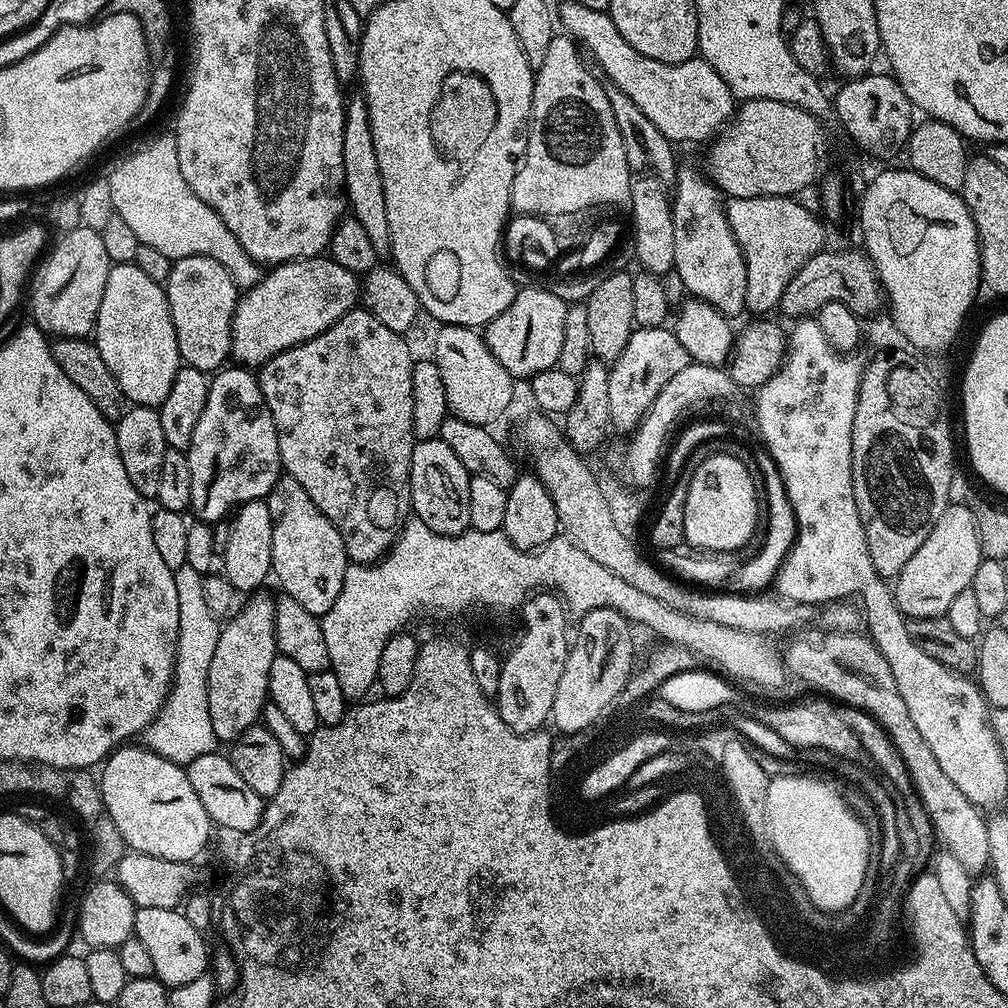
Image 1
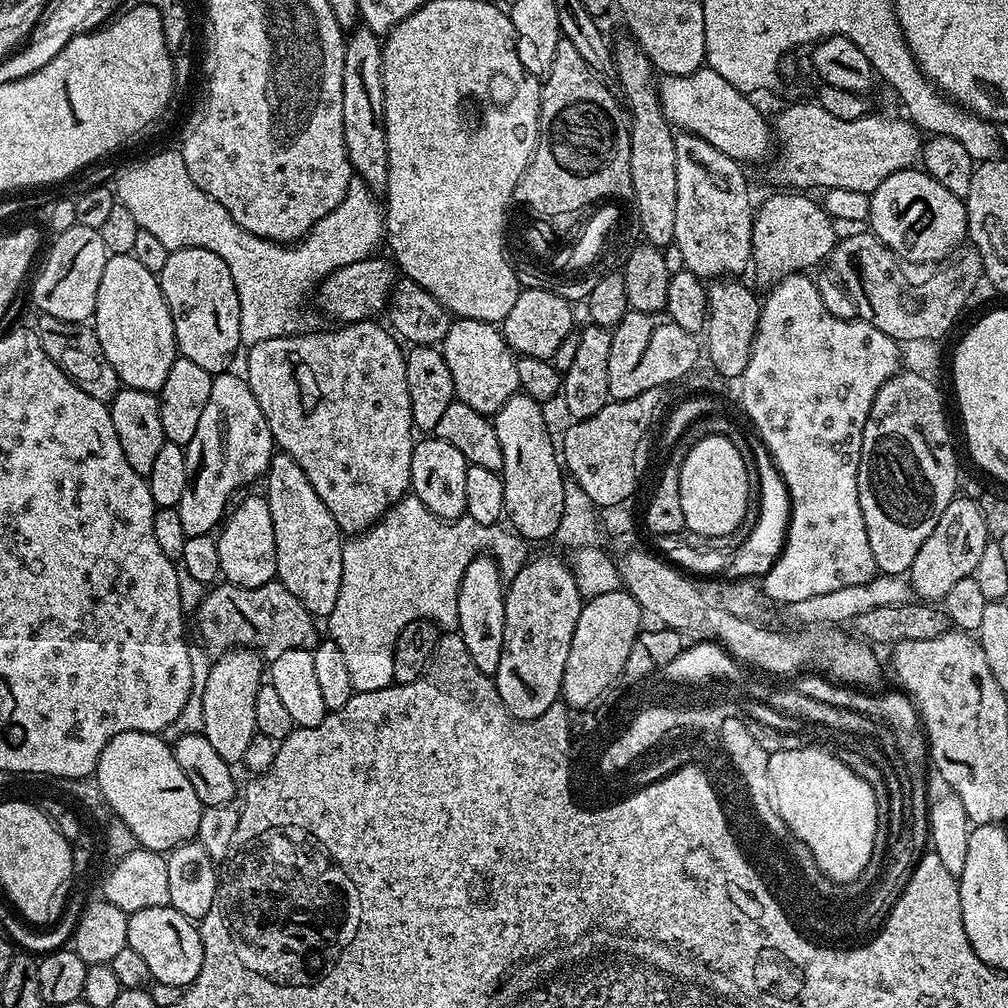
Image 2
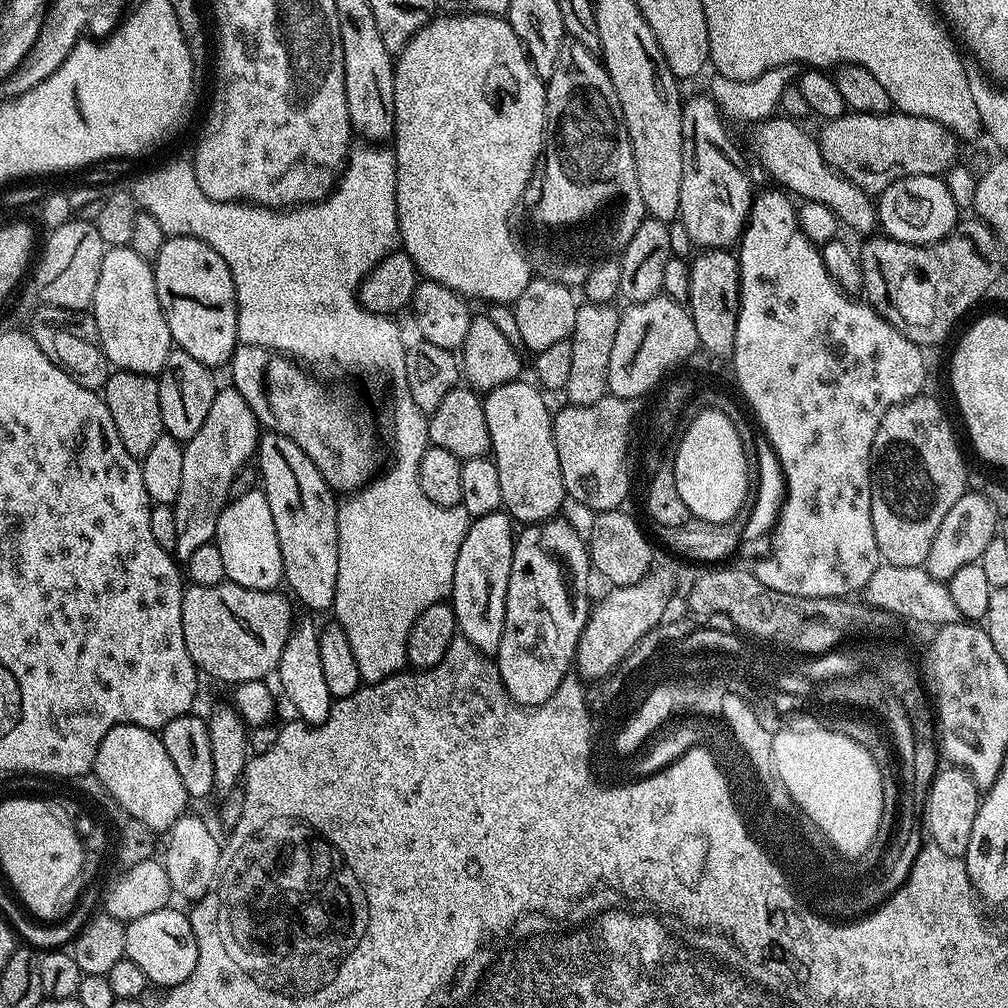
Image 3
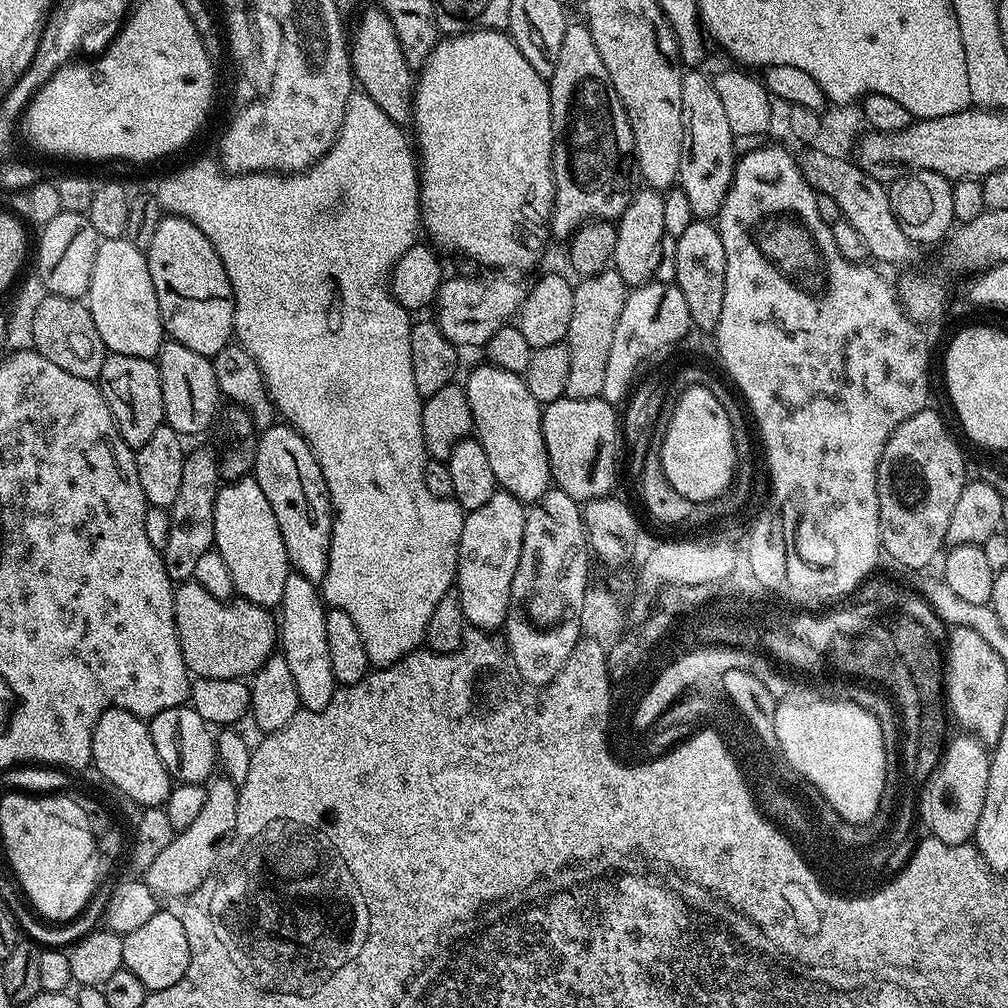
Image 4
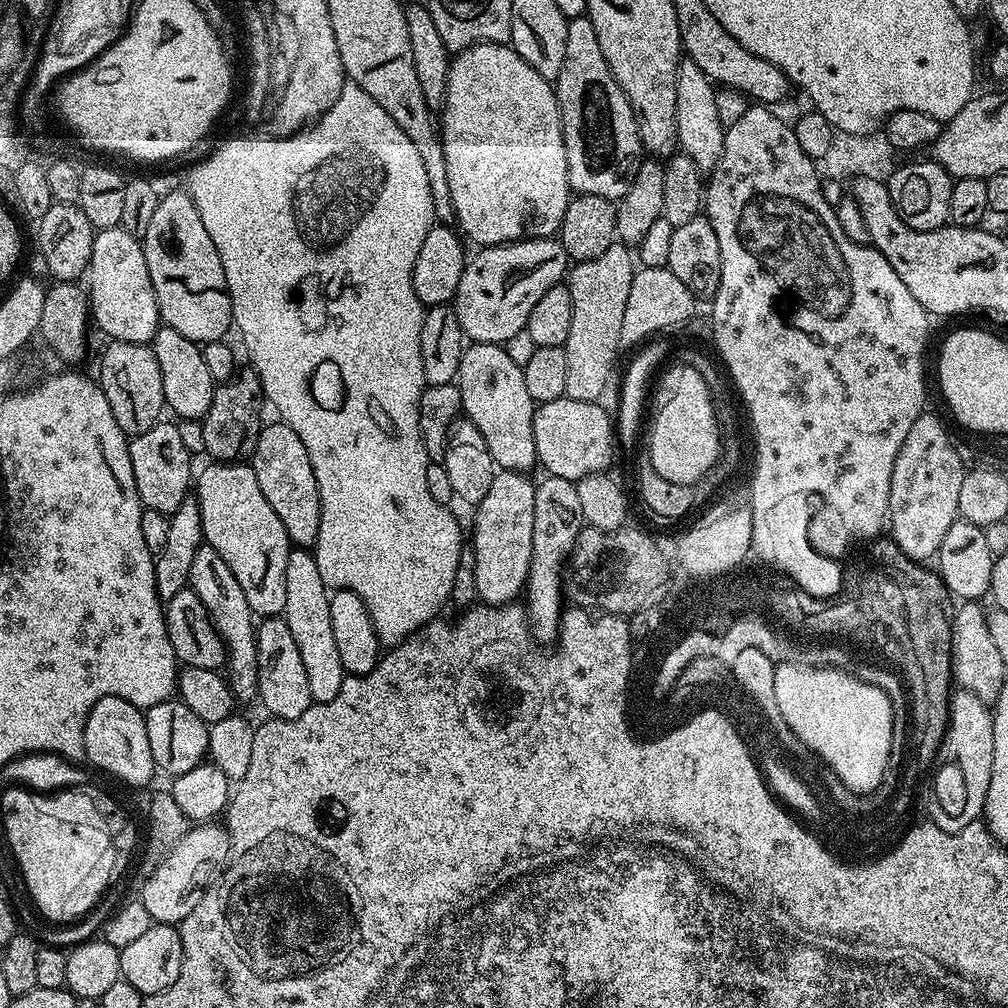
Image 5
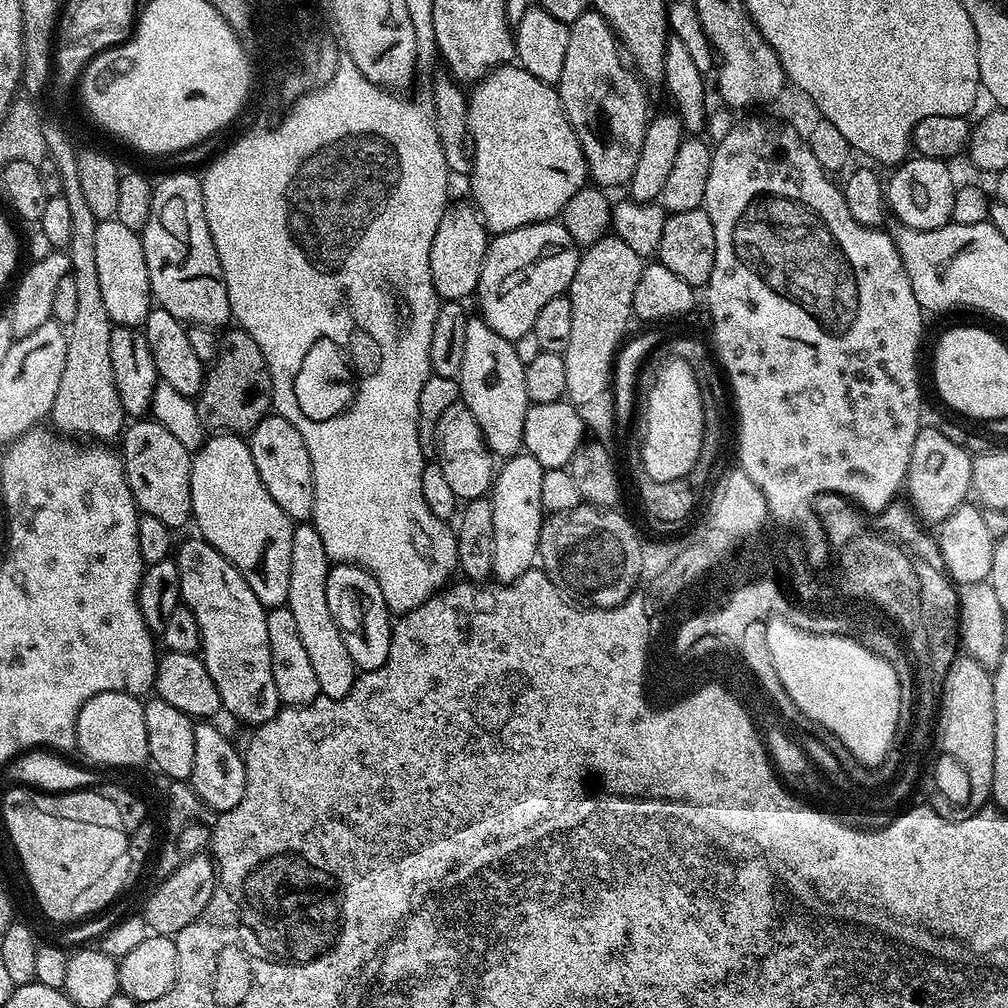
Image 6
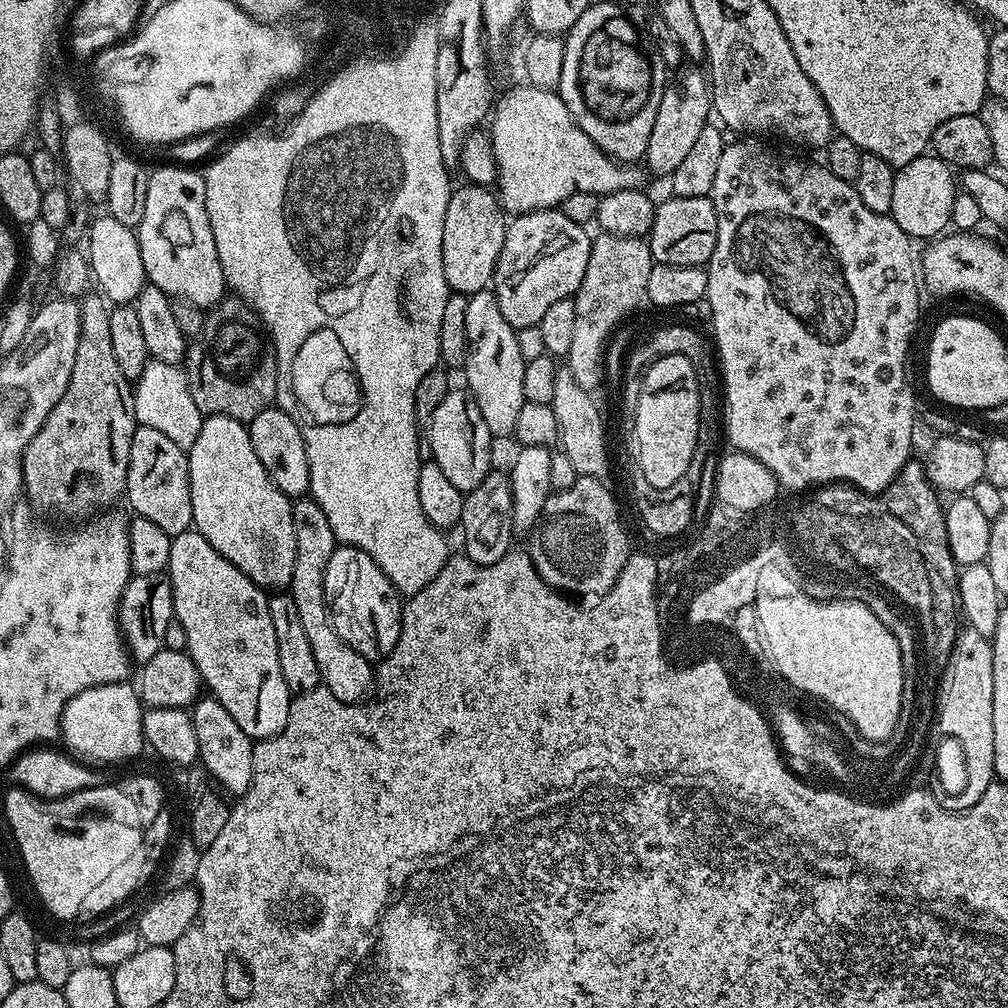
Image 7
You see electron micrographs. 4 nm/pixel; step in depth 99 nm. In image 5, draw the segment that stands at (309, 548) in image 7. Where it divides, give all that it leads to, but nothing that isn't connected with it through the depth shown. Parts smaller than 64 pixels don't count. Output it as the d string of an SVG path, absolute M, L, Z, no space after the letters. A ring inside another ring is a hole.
M293 547L286 562L286 606L282 613L286 626L290 626L290 634L294 634L294 642L302 657L302 667L306 669L306 678L310 685L310 694L318 704L334 702L338 698L338 690L342 690L345 678L342 658L338 658L338 645L334 643L334 630L330 627L330 595L329 588L322 582L322 574L318 574L318 562L315 555L307 548Z

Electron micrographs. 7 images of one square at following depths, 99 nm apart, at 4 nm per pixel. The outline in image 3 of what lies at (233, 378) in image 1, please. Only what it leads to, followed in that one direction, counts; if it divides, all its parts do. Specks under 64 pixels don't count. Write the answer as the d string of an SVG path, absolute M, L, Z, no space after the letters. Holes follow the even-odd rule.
M231 386L221 387L216 393L210 414L202 422L198 434L184 444L182 454L182 487L174 505L175 528L178 530L175 559L186 562L198 546L213 543L216 538L218 518L230 499L232 483L238 474L257 455L262 429L256 421L254 410Z

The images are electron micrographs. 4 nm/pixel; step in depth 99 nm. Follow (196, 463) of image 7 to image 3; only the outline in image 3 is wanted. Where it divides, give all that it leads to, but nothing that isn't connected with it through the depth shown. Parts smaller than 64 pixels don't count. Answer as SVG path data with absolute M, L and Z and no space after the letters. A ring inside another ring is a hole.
M262 490L239 493L229 499L218 518L215 544L222 554L222 570L231 583L250 590L270 592L281 587L284 579L282 550L278 550L278 534L274 530L274 517L270 515L270 502Z

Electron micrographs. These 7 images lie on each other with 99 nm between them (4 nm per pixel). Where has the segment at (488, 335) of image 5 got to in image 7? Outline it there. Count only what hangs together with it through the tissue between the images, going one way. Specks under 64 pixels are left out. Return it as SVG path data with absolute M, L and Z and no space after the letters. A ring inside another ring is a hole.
M555 208L523 212L520 216L512 216L507 225L502 254L496 263L496 275L492 278L490 288L498 298L502 318L506 318L512 328L535 328L542 322L542 314L546 314L547 308L554 302L575 297L582 274L586 274L586 262L590 262L593 237L588 236L589 229L585 225L570 222L564 212Z

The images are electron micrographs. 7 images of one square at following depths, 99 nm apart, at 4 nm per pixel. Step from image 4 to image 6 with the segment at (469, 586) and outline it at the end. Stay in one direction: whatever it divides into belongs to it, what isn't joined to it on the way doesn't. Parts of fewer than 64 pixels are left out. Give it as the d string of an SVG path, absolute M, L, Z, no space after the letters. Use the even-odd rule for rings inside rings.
M523 450L515 456L507 457L504 464L495 469L492 487L490 489L490 501L493 510L493 566L491 575L501 584L508 584L517 580L522 574L526 574L528 568L537 563L540 551L540 531L546 519L546 513L542 506L542 478L546 469L528 452Z

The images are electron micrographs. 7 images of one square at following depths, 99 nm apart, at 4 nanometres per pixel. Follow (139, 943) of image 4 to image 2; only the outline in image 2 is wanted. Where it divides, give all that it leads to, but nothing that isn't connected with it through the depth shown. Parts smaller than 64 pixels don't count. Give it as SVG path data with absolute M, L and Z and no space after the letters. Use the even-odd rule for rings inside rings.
M150 906L128 917L128 947L146 961L153 981L166 986L178 986L181 990L195 984L198 970L202 970L204 943L200 929L190 918L171 906Z

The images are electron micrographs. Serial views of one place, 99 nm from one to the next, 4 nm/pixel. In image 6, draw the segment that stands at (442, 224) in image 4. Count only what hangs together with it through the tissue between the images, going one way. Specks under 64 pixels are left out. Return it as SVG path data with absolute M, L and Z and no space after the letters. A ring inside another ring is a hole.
M501 66L476 81L468 96L468 134L472 154L471 199L489 233L518 230L527 224L541 224L543 220L555 221L566 202L589 183L588 163L566 118L559 91L534 78L525 68Z

